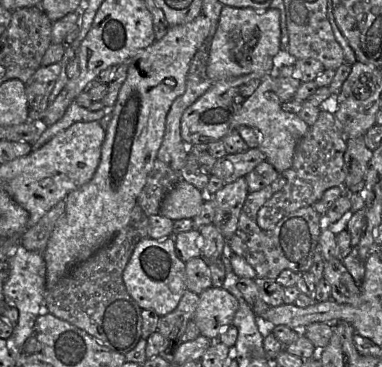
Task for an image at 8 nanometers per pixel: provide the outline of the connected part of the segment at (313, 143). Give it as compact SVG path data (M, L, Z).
M320 111L316 123L311 126L305 136L298 142L295 148L292 166L281 173L285 180L285 186L275 193L258 211L257 224L263 230L272 229L289 213L300 208L312 206L320 200L324 192L332 187L343 186L345 181L344 155L347 148L347 138L339 131L335 124L334 114L328 111Z

